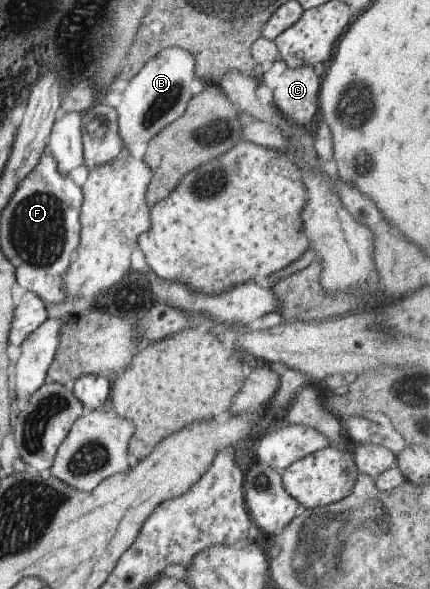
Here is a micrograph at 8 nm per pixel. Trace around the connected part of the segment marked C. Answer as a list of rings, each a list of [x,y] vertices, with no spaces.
[[[276,59],[270,64],[267,71],[262,72],[262,83],[272,90],[273,106],[286,119],[302,126],[318,112],[318,94],[321,77],[314,73],[312,66],[289,68],[282,61]]]

